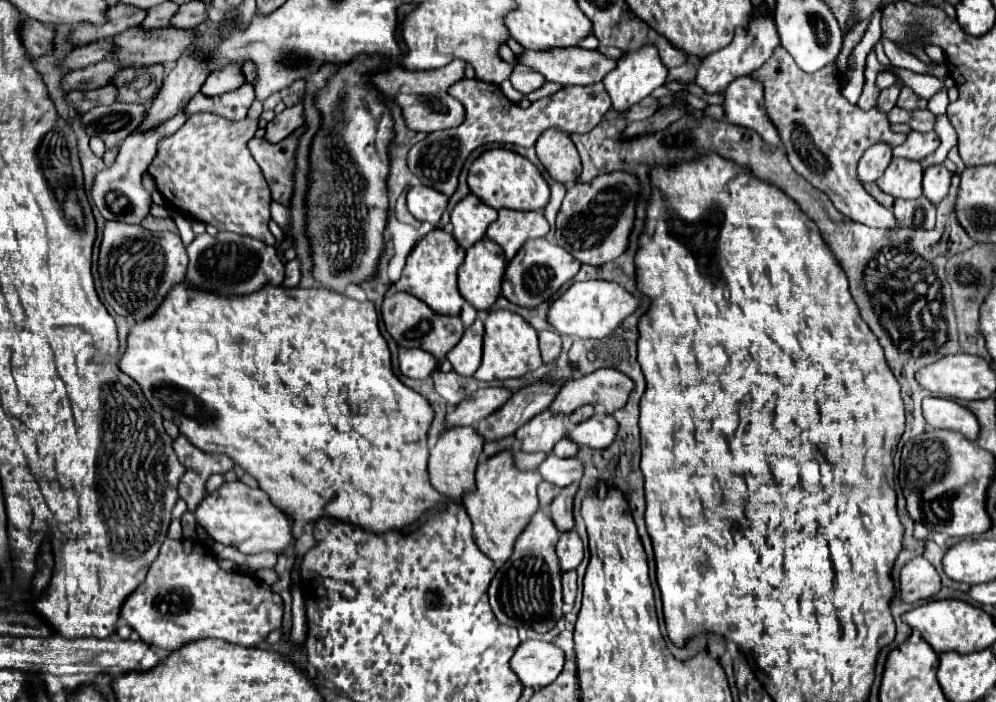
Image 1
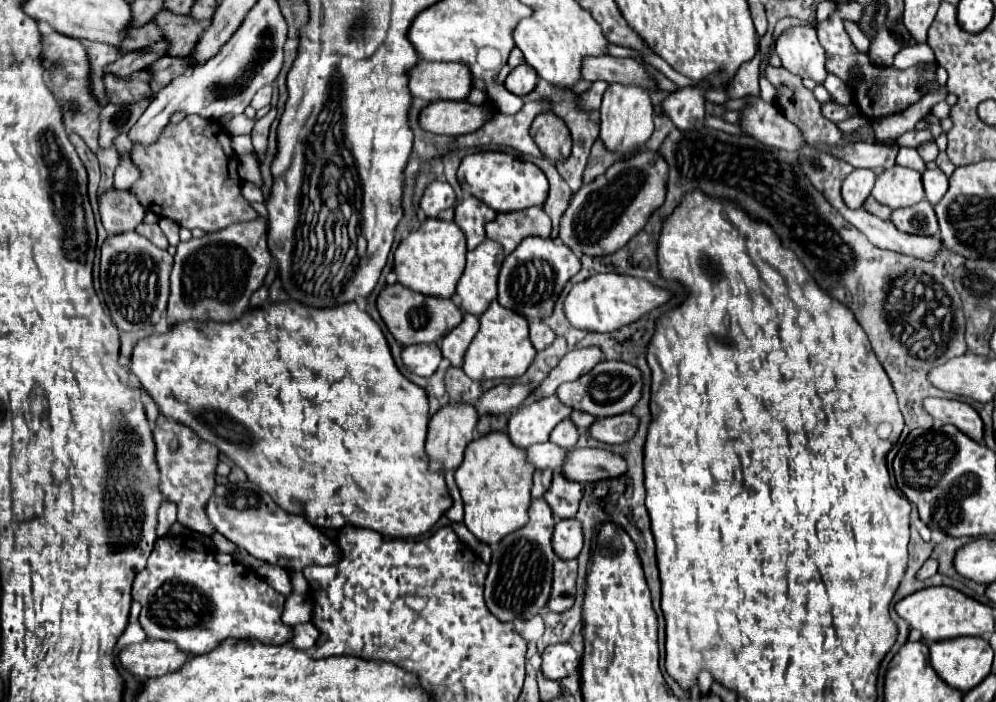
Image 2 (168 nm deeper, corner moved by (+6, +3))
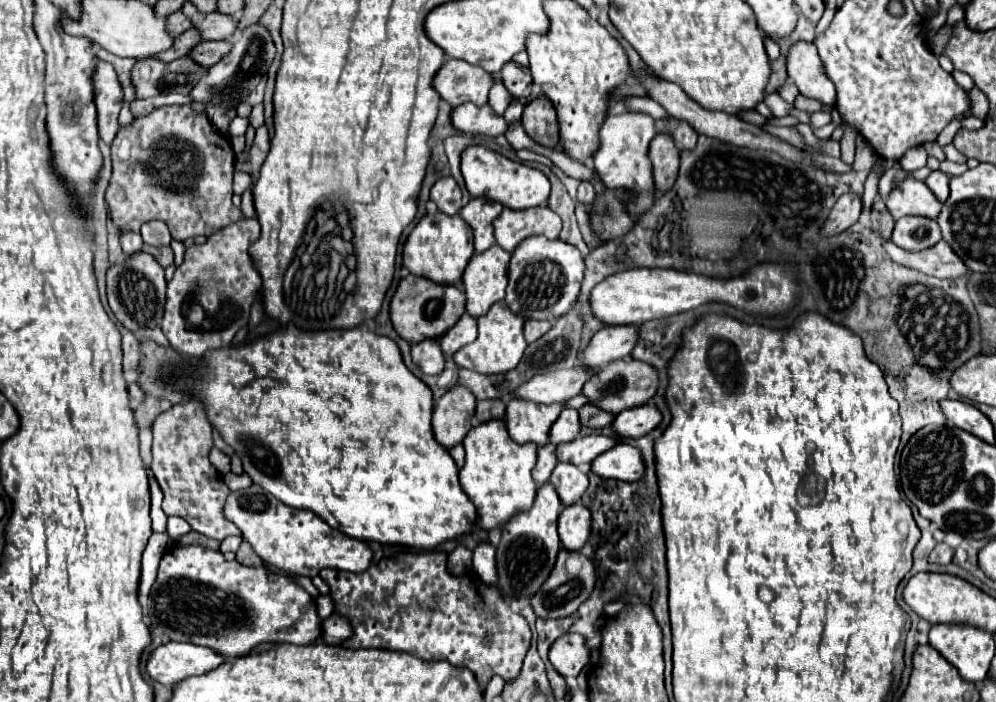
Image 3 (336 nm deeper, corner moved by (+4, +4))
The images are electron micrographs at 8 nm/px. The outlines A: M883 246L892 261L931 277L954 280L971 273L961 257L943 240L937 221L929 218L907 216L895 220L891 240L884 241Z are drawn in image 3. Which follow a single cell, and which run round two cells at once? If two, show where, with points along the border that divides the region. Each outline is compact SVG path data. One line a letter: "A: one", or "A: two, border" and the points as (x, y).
A: two, border (891, 239), (895, 244), (907, 251), (922, 251), (942, 240)

